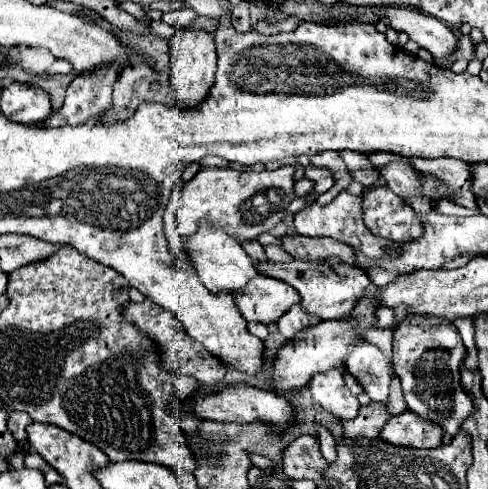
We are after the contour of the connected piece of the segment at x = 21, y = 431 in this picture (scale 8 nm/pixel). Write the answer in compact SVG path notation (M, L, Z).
M11 412L11 416L9 416L9 432L13 434L15 440L23 442L23 440L27 440L25 428L27 428L31 422L33 422L33 420L31 420L29 414L23 414L23 412Z

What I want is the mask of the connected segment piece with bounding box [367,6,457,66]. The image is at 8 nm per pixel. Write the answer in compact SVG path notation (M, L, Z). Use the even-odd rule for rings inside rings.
M367 6L373 12L381 12L389 20L389 26L397 32L407 32L411 40L415 40L421 48L433 54L433 62L443 66L449 60L451 52L455 50L457 36L451 28L441 24L433 16L425 16L413 8L399 8L399 6Z

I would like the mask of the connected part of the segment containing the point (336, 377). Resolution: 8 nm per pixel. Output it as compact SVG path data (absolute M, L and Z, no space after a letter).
M343 368L313 376L313 384L309 384L309 388L313 398L335 418L351 420L359 414L361 404L343 382Z

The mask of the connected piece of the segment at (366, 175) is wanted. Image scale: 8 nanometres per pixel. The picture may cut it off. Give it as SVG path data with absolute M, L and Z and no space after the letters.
M371 168L371 170L357 170L357 172L351 172L351 174L353 174L353 180L357 180L357 182L361 182L365 186L373 184L377 180L377 176L379 176L379 172L375 168Z

